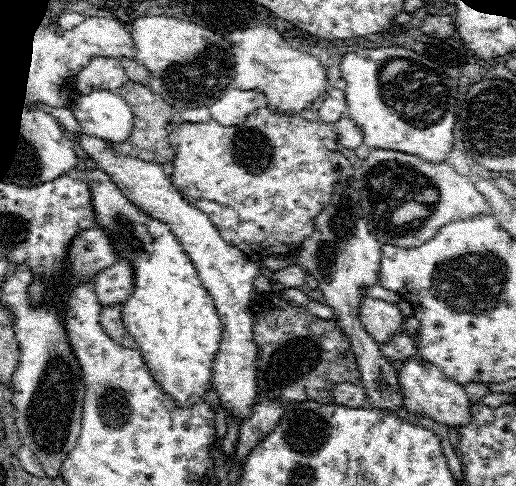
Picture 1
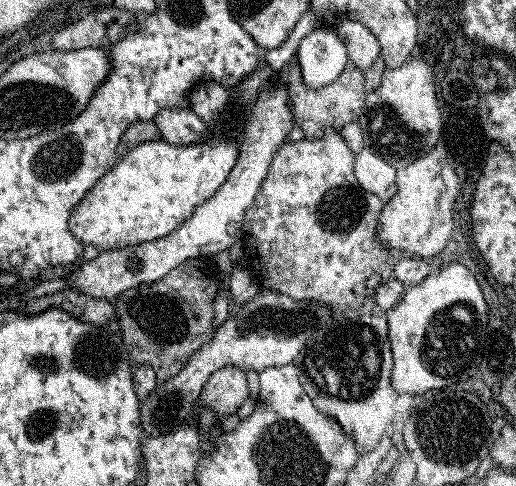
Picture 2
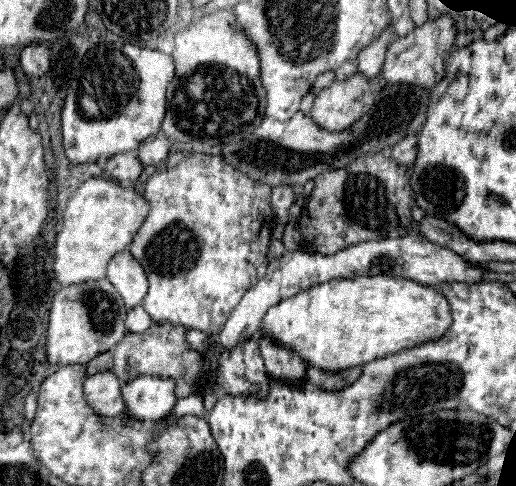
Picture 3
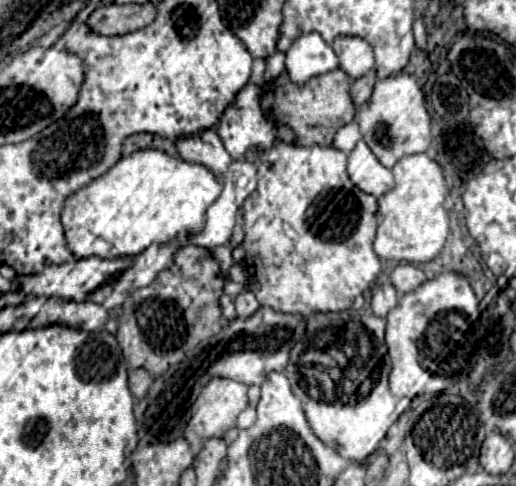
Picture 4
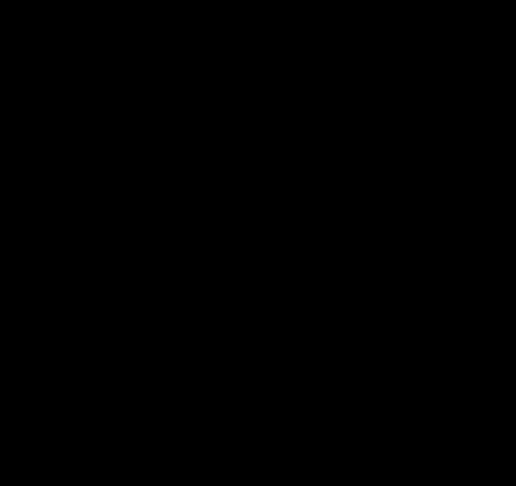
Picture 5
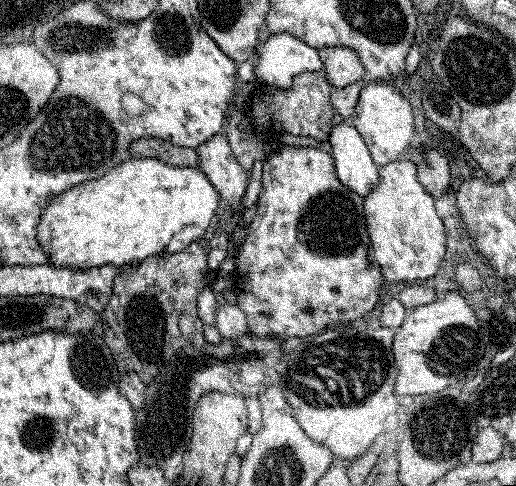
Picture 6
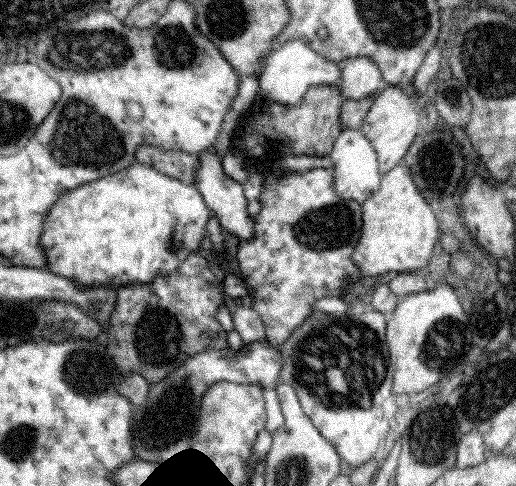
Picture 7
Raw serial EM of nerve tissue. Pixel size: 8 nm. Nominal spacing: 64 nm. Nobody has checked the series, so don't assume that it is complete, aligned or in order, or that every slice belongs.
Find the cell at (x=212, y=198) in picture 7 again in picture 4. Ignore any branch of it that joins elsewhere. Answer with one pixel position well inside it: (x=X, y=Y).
(x=207, y=149)

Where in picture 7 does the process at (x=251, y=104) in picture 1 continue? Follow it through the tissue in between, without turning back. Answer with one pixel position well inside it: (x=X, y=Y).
(x=356, y=178)

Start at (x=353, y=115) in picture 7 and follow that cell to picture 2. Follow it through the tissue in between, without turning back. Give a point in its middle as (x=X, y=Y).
(x=373, y=77)

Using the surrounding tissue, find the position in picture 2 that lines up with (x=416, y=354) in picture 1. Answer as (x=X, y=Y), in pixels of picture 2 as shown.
(x=207, y=429)

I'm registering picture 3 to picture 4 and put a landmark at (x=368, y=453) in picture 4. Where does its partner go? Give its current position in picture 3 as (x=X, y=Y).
(x=216, y=11)

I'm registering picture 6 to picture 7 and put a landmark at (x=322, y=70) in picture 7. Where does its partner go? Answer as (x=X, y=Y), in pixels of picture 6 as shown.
(x=302, y=61)

